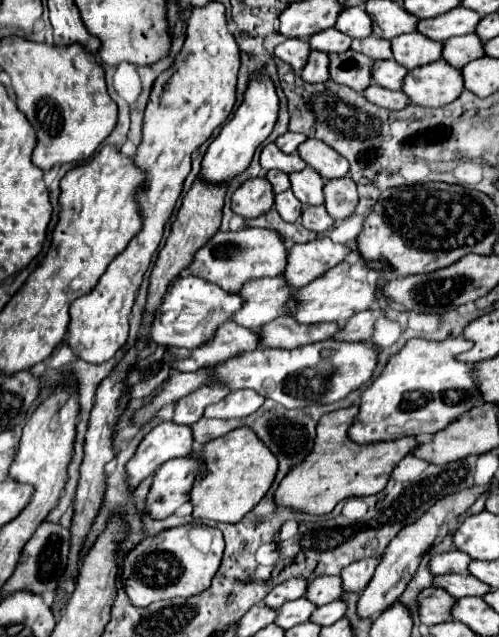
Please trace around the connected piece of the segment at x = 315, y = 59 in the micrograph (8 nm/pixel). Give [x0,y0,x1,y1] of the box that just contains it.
[301,50,329,84]

